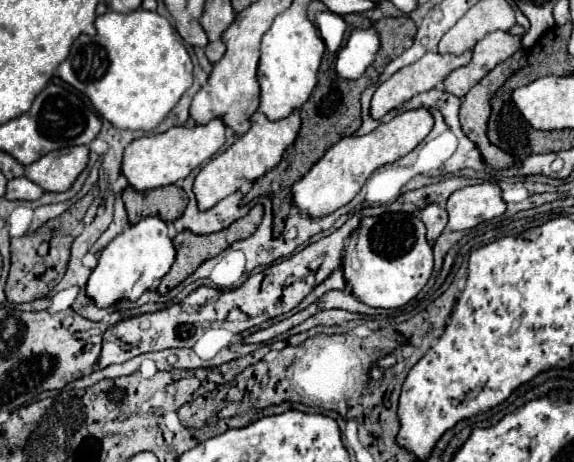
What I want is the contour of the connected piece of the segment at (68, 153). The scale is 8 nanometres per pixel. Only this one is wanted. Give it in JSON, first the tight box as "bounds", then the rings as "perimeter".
{"bounds":[26,147,88,191],"perimeter":[[[64,147],[50,151],[26,167],[26,177],[44,191],[68,191],[88,165],[88,147]]]}

